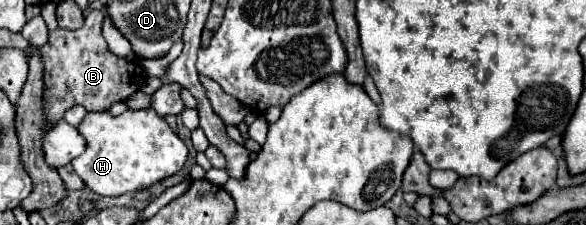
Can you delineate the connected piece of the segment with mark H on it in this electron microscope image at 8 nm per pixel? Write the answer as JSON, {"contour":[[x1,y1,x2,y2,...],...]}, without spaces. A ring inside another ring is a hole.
{"contour":[[152,109,124,111,112,117,108,111,88,113,78,131,86,137,86,151,72,161,84,185,98,195,124,195,148,189,154,183,180,173,188,159,186,143]]}

